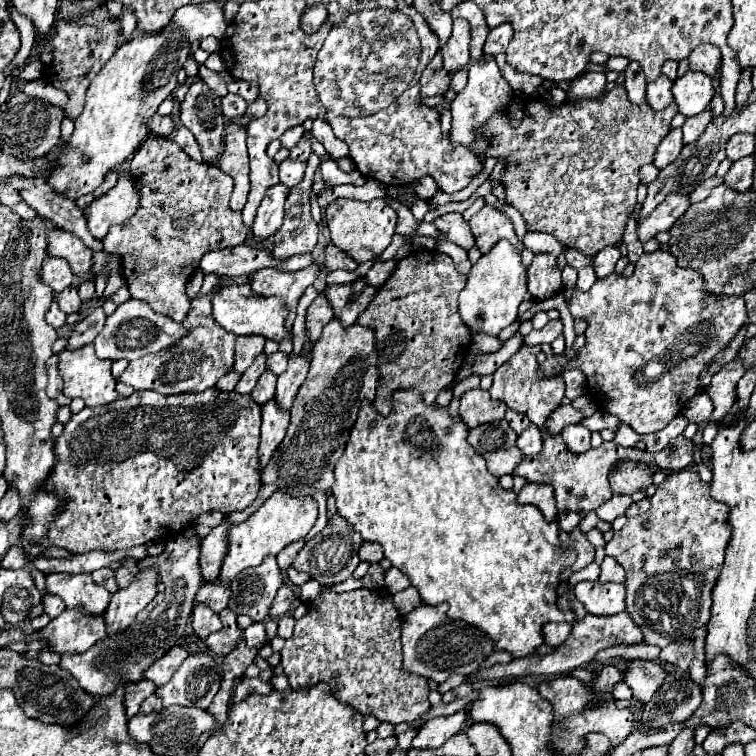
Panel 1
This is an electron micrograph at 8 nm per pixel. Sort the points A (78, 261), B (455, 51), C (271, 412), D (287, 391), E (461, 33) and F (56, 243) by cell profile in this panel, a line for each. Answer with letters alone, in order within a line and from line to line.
A F
B E
C
D

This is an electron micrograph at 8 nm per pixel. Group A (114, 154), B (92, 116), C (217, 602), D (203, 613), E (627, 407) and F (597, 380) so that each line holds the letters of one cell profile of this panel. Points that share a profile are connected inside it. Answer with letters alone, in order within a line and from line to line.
A B
C
D
E F

